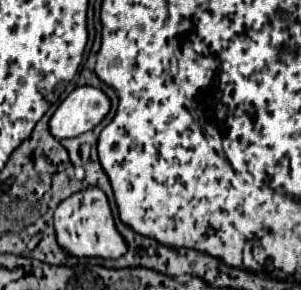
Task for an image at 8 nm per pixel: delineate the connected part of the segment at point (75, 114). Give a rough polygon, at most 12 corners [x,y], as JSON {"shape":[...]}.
{"shape":[[78,86],[50,118],[54,138],[74,138],[96,128],[110,98]]}

